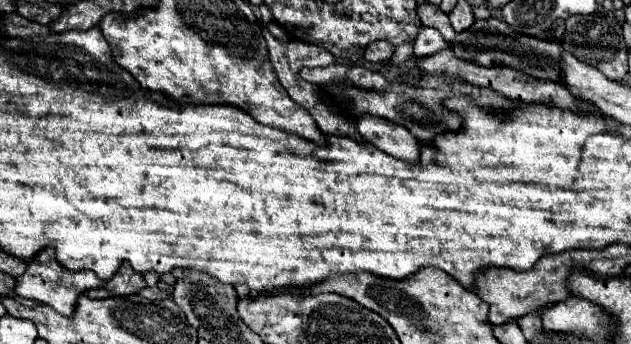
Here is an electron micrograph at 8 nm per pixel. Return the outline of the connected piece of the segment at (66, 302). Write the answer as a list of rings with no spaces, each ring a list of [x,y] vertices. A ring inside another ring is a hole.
[[[32,260],[32,262],[28,262],[28,270],[16,280],[16,294],[22,298],[30,298],[30,300],[38,300],[42,304],[48,304],[62,316],[72,316],[76,310],[76,304],[78,304],[78,296],[84,294],[86,290],[102,288],[102,286],[104,286],[102,280],[96,278],[96,274],[92,274],[88,270],[72,272],[52,260],[46,260],[46,262]]]

